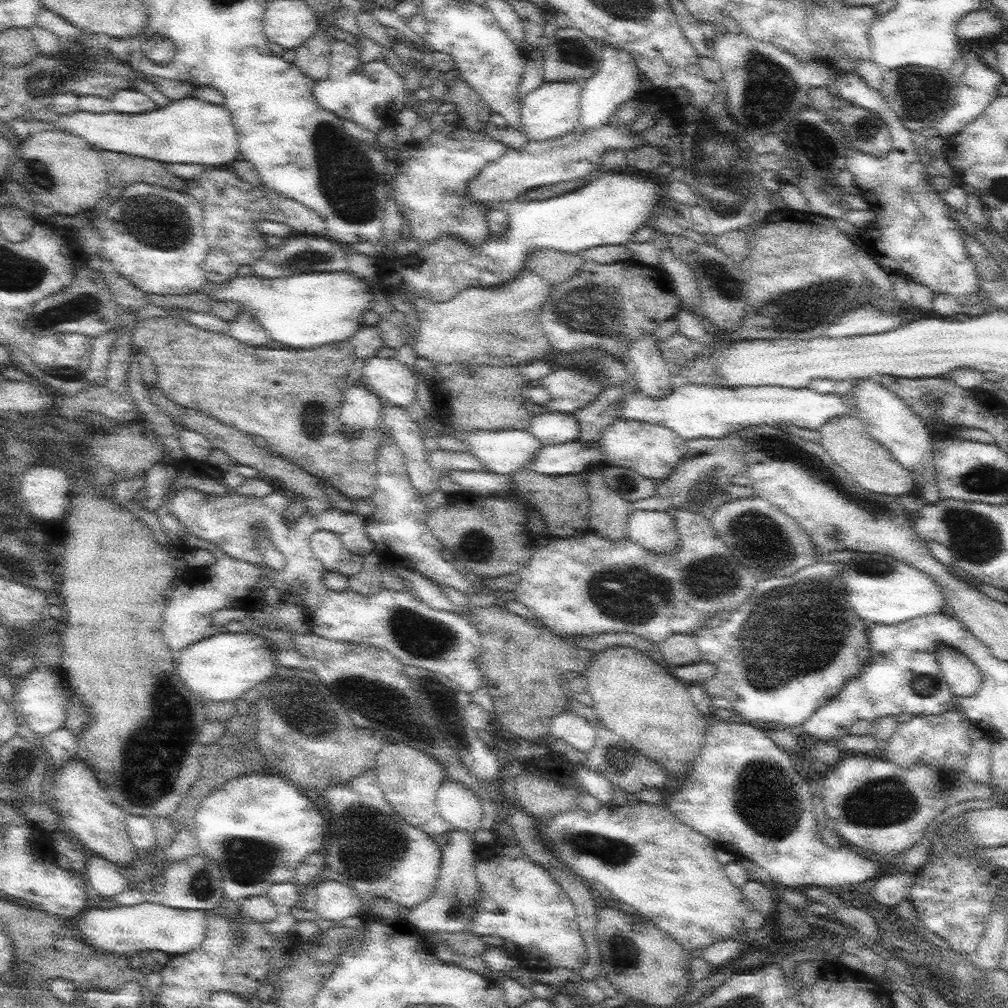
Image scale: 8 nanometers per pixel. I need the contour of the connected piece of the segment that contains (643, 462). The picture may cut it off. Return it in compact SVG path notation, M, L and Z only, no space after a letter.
M615 420L601 436L599 440L601 450L605 452L605 466L623 466L623 468L633 468L639 474L653 478L653 480L663 480L667 478L673 468L685 458L689 440L683 440L669 428L661 428L655 424L645 424L645 422L633 422L633 420Z

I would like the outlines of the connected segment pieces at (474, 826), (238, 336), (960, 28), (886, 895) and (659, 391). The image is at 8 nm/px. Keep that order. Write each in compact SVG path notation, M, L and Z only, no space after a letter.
M443 780L437 790L437 808L439 816L451 824L453 830L463 830L473 834L479 830L479 822L483 816L483 806L479 796L465 788L457 780Z
M245 310L229 320L229 330L225 334L251 348L263 348L267 342L271 342L271 334L259 324L259 320L255 320L251 312Z
M979 8L975 12L969 12L957 22L957 38L961 40L975 40L975 38L991 38L1001 32L1001 28L1007 26L1001 16L987 12L985 8Z
M889 874L877 880L875 890L871 892L871 900L877 906L899 906L901 902L909 900L909 890L917 878L915 874Z
M643 334L639 340L629 344L629 362L625 366L625 370L629 370L629 376L633 376L639 392L655 400L669 396L671 390L675 390L677 386L675 378L669 376L669 370L657 346L659 342L653 338L653 334Z

